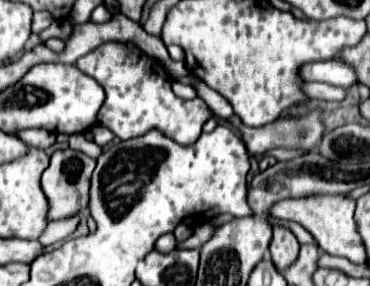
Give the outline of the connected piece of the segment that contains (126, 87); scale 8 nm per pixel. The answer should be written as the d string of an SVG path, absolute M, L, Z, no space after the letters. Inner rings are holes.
M106 42L104 46L98 46L80 58L76 66L104 88L106 100L98 112L98 122L112 130L120 140L130 140L146 134L152 128L158 128L174 142L194 144L202 134L202 124L214 116L202 98L178 98L172 92L172 80L162 70L160 62L146 56L130 42Z

